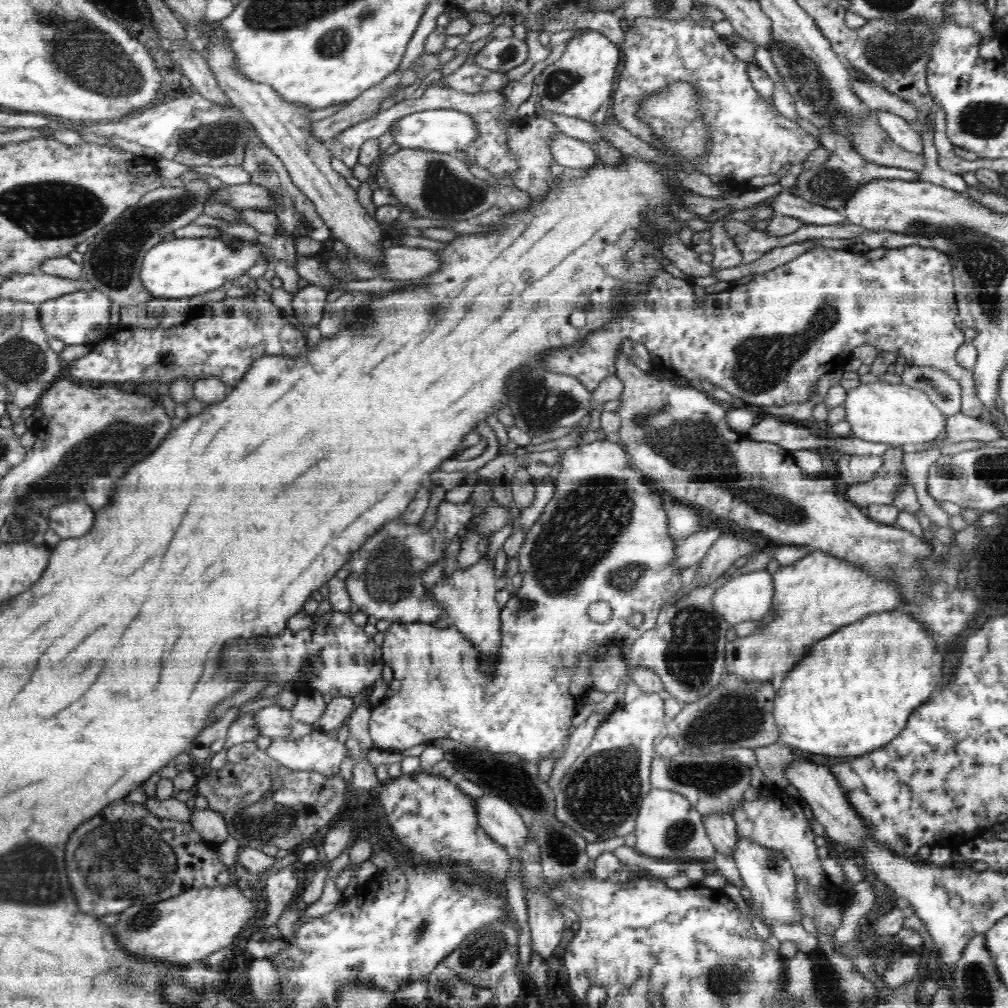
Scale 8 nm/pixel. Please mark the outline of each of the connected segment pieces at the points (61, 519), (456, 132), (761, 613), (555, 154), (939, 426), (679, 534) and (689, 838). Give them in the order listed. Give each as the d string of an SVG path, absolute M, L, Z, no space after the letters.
M85 501L70 502L46 513L49 528L62 539L84 536L94 524L94 510Z
M431 109L408 114L400 120L396 120L390 131L393 133L395 142L401 148L424 149L434 152L453 153L456 148L465 147L474 137L477 136L477 130L473 120L468 115L454 109Z
M758 570L726 582L712 594L709 602L731 627L740 622L765 619L772 596L772 576L767 570Z
M562 133L554 135L548 146L554 162L569 171L590 168L599 161L595 145Z
M886 381L859 384L858 388L848 390L846 400L848 416L853 437L868 442L885 442L892 447L913 444L922 445L934 441L947 427L947 416L921 390L910 388L904 383L891 384Z
M664 491L660 493L663 499L663 508L668 516L668 533L674 542L696 532L699 529L698 514L688 504L682 504L672 498Z
M654 789L643 798L637 812L635 850L646 858L710 858L714 845L706 834L700 813L688 799L671 790Z

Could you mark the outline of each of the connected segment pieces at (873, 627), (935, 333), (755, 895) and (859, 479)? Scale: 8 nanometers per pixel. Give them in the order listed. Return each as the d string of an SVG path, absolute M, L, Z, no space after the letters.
M900 610L868 613L867 616L816 642L812 652L784 676L784 682L777 682L773 716L780 729L779 740L784 745L802 754L862 755L896 738L910 712L938 690L936 684L944 674L942 656L936 654L936 644L923 624Z
M909 245L887 249L881 259L872 260L847 249L816 246L786 261L784 265L753 275L721 293L710 294L710 298L714 299L712 304L696 297L691 282L675 278L664 269L656 274L656 278L648 280L654 282L647 282L646 286L640 287L642 290L634 291L630 287L622 290L628 294L618 296L628 296L620 298L628 302L615 302L620 306L611 306L613 315L598 327L602 330L594 329L578 346L566 346L550 352L544 358L544 364L554 368L554 372L576 377L588 390L593 391L601 380L615 374L616 354L621 352L622 340L629 338L646 347L654 366L674 373L680 381L699 387L699 383L705 380L741 398L746 404L773 408L808 402L820 376L843 367L853 358L854 348L870 344L878 353L890 352L903 356L908 366L930 367L948 374L962 386L961 413L970 417L983 414L973 371L964 368L955 359L956 351L965 342L964 333L956 325L959 314L952 263L948 255L934 248Z
M739 836L731 856L744 882L743 886L750 889L751 898L764 915L767 924L781 921L799 922L802 925L804 915L801 909L797 908L796 875L782 851L764 847L748 837Z
M845 454L839 460L842 476L840 486L872 481L881 470L882 456L857 456Z

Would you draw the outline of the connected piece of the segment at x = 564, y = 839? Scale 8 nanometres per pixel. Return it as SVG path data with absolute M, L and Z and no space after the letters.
M439 738L430 743L442 749L443 759L454 766L458 777L477 784L484 795L500 797L515 805L538 843L541 866L548 881L557 881L590 869L592 860L586 855L589 842L555 817L555 793L540 780L536 761L510 753L492 753L448 738Z

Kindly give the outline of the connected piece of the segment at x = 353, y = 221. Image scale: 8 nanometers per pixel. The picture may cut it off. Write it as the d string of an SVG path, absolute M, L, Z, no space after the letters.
M216 47L214 56L210 56L211 67L209 69L213 72L217 85L223 90L223 93L228 96L230 104L243 113L253 124L253 128L257 136L261 138L264 146L269 148L284 163L293 183L315 204L318 214L331 230L332 236L338 238L340 242L344 242L350 254L356 256L359 262L369 264L371 270L384 268L384 254L387 254L387 251L384 250L384 246L380 244L380 242L382 242L382 228L380 227L380 223L375 217L368 215L366 209L362 207L362 204L358 201L356 189L350 187L346 178L332 169L330 160L332 160L333 156L332 153L330 153L328 144L318 139L316 135L312 135L312 131L310 131L312 122L314 122L312 118L308 118L310 109L306 109L306 107L301 109L294 107L294 105L284 103L284 101L280 99L280 96L277 96L277 94L273 92L272 87L264 83L249 82L248 78L243 78L243 76L236 74L236 71L231 70L231 66L229 66L229 62L231 61L229 52L226 52L226 54L224 54L224 52L225 50L221 50L221 47Z

